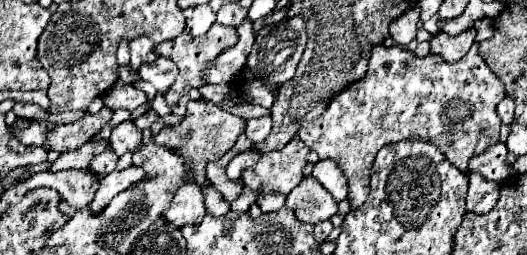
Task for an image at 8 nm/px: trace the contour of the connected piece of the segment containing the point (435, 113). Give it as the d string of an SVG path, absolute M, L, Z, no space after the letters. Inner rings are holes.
M478 43L464 55L464 59L456 63L444 63L440 55L416 57L412 51L404 47L384 47L376 45L368 63L366 75L346 87L328 109L312 123L304 123L298 131L298 137L314 151L318 157L332 159L342 169L348 179L350 193L348 203L354 211L360 207L370 191L370 169L376 157L376 147L380 143L392 145L396 143L396 123L428 123L428 119L440 119L440 123L448 123L448 107L452 107L452 99L468 87L468 79L480 79L484 87L488 87L488 103L480 103L492 119L484 119L484 139L492 139L492 143L500 137L500 119L496 115L496 105L506 97L502 81L492 73L492 69L484 63L478 53Z

